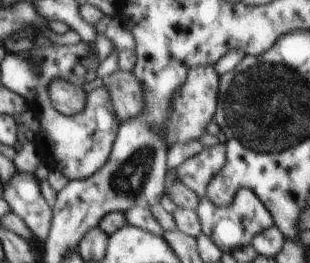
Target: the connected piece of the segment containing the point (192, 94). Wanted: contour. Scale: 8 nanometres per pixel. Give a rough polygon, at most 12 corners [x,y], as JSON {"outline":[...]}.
{"outline":[[195,66],[164,127],[167,145],[199,140],[216,114],[220,76]]}

